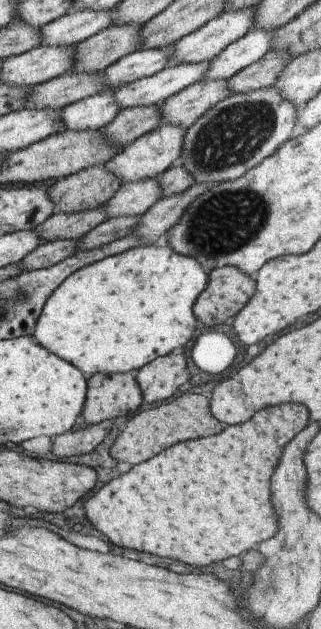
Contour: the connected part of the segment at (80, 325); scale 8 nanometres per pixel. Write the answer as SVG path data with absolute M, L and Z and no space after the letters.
M141 244L68 274L47 297L31 338L47 352L71 363L86 379L97 373L111 375L136 371L154 358L169 354L189 342L196 320L192 306L207 281L208 275L194 258L175 254L167 245L155 248Z

